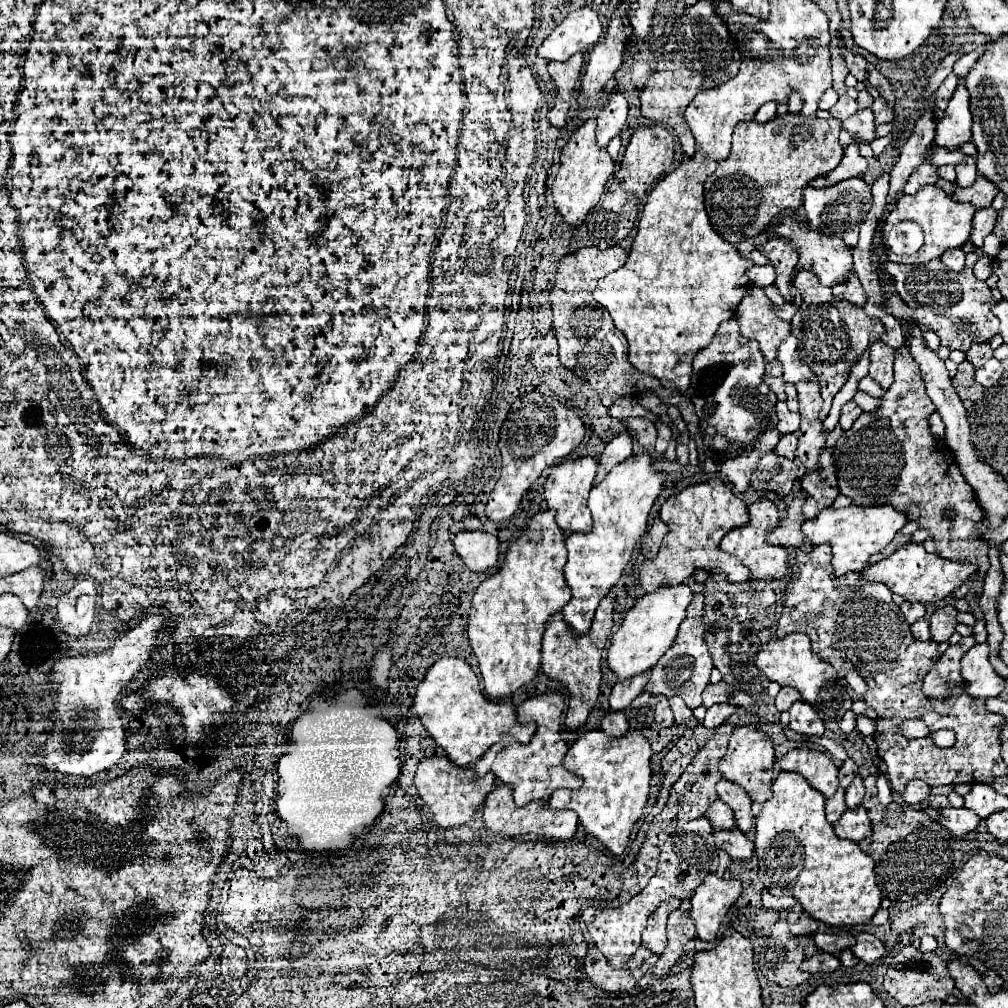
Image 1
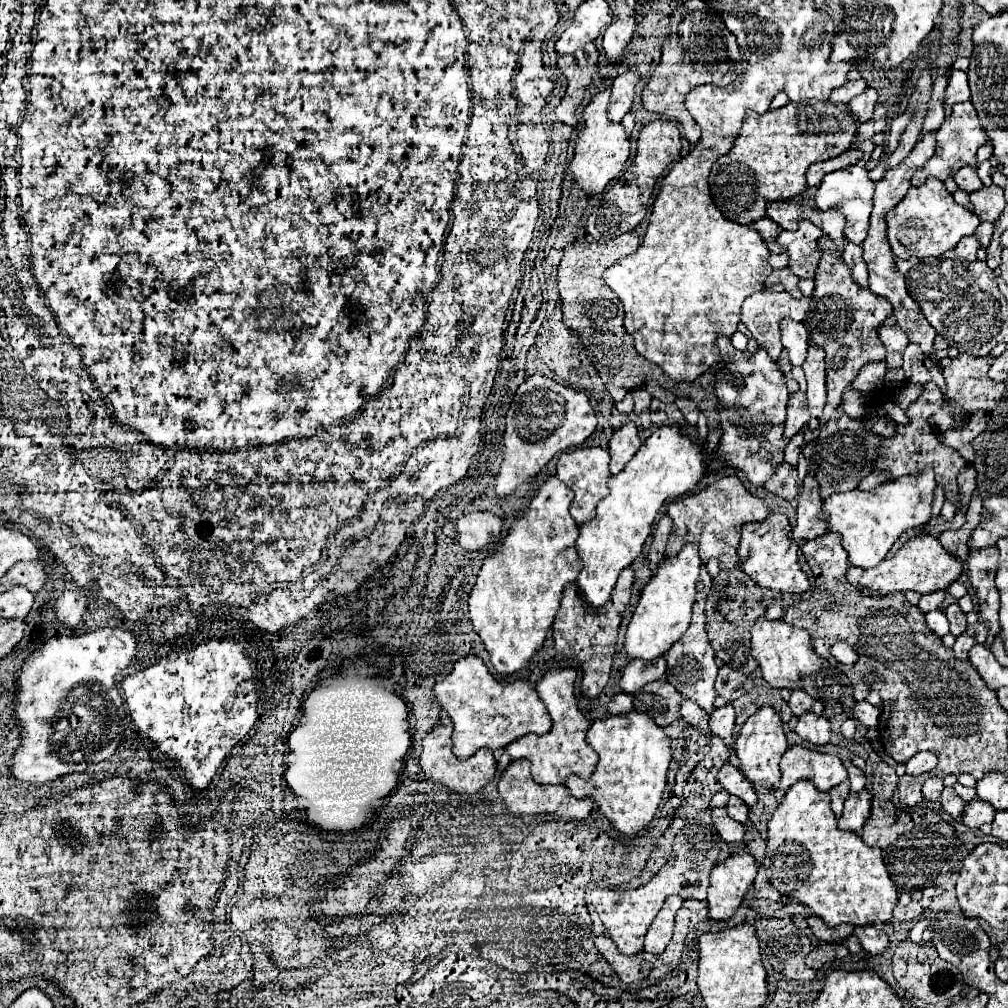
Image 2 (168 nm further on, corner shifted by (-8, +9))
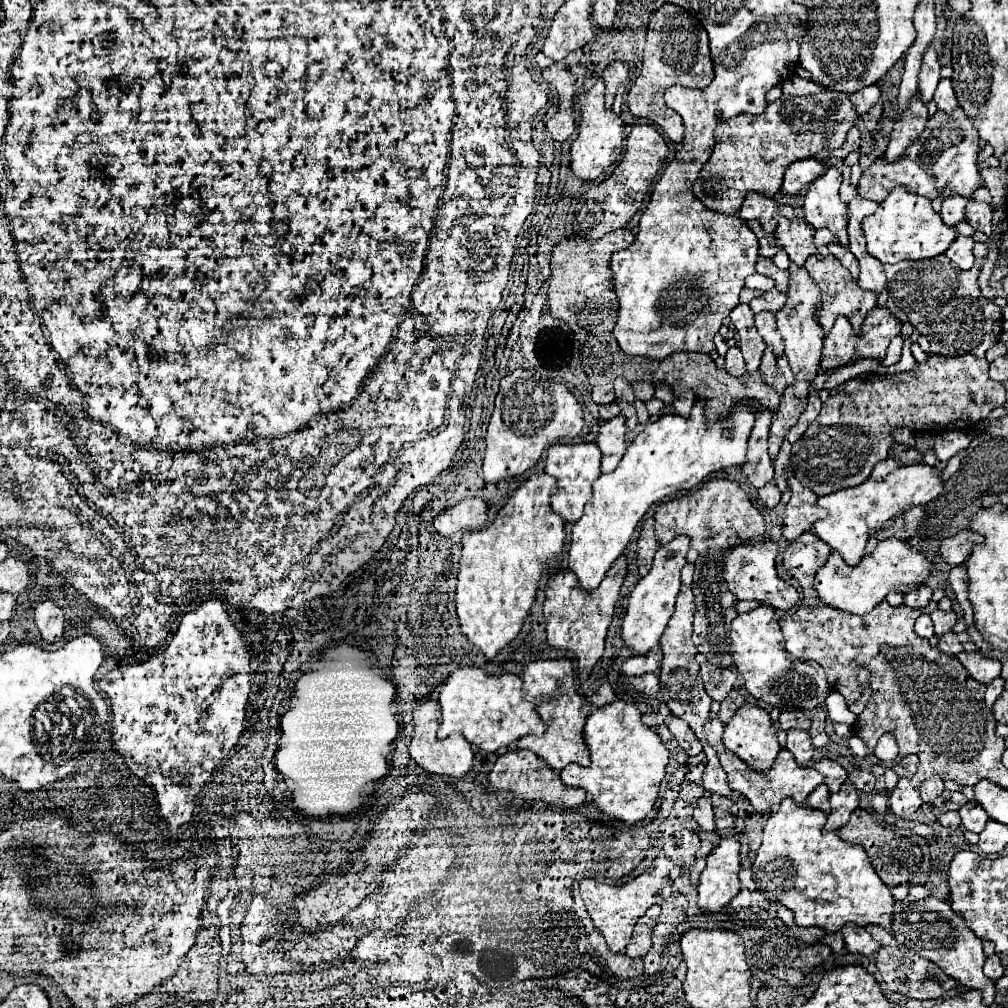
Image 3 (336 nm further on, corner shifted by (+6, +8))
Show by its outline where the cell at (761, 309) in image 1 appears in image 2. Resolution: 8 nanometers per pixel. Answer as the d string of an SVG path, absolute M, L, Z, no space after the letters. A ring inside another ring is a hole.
M764 287L742 303L742 323L758 345L766 347L772 359L778 359L782 351L780 321L791 318L800 322L808 311L808 303L808 297L792 299L786 291L778 293Z

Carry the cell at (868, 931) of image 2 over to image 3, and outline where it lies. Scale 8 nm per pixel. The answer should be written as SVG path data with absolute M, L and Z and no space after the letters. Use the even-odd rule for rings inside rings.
M844 924L842 936L848 952L858 952L868 956L880 948L880 944L866 932L866 928L860 928L856 924Z

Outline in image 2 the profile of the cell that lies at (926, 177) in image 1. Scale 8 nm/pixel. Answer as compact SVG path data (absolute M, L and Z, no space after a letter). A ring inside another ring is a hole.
M970 101L952 105L952 115L946 117L946 121L942 123L942 127L936 131L936 155L914 173L912 185L922 185L926 181L926 177L930 177L930 175L934 175L940 181L944 181L946 177L952 177L960 165L972 165L972 167L976 167L978 165L976 151L978 151L980 145L986 143L986 139L988 137L986 137L984 129L980 129L978 113L976 113L974 105Z

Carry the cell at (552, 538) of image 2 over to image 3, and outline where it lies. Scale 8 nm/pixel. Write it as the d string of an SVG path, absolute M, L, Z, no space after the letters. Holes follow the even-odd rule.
M538 472L532 474L508 500L508 506L502 506L494 518L494 522L484 530L474 530L472 534L462 534L462 548L456 560L458 568L458 592L456 592L456 606L458 606L458 630L480 648L486 658L494 658L514 636L520 632L524 618L536 598L538 582L542 578L542 570L548 560L562 552L564 546L564 520L552 510L550 506L550 490L556 478Z

